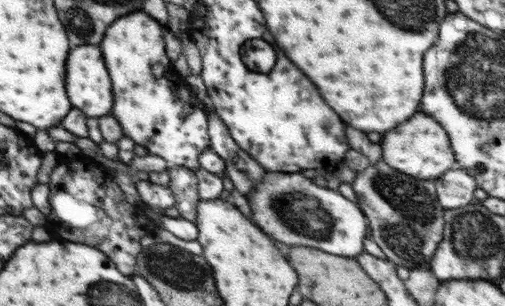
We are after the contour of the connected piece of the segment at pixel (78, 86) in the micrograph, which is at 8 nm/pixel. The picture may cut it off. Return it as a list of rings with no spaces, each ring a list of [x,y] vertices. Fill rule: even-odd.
[[[84,45],[76,47],[68,55],[68,71],[66,71],[66,91],[74,107],[82,109],[88,117],[102,117],[111,113],[114,102],[112,82],[102,61],[102,53],[98,47]]]

